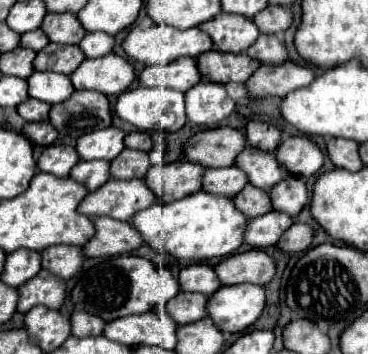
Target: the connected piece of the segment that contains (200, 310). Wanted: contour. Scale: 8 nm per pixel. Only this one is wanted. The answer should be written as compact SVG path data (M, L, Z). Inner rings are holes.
M180 291L164 307L166 315L172 317L178 325L194 323L206 315L206 297L202 293L184 293Z

